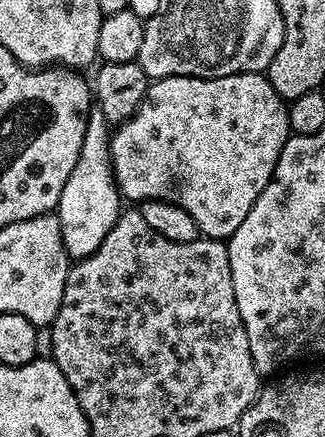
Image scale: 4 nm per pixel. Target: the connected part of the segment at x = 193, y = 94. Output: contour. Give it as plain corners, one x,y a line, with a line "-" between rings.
241,72
224,78
208,78
207,80
195,76
173,76
155,80
147,87
146,96
140,102
136,114
132,114
132,118
117,125
110,137
110,161
114,167
114,180
118,184
118,191
127,201
163,200
172,202
176,206
180,206
180,210
192,214
192,222
196,222
199,233
203,237
223,242
229,241
230,236
236,234
236,230
240,230
240,222
244,222
244,218
248,218
248,210
252,210
252,206
256,206
256,198
260,198
260,194
264,194
264,186
268,186
268,182
276,170
280,150
284,150
286,141
292,135
286,113
287,107
287,101
283,100
280,94
276,94
272,82
260,72

